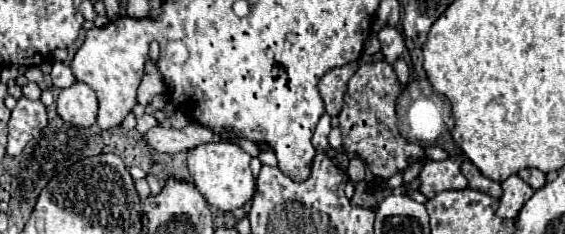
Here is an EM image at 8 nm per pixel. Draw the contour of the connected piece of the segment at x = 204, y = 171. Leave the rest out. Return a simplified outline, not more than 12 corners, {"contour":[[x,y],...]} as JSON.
{"contour":[[231,142],[187,154],[195,186],[215,208],[253,198],[251,156]]}

